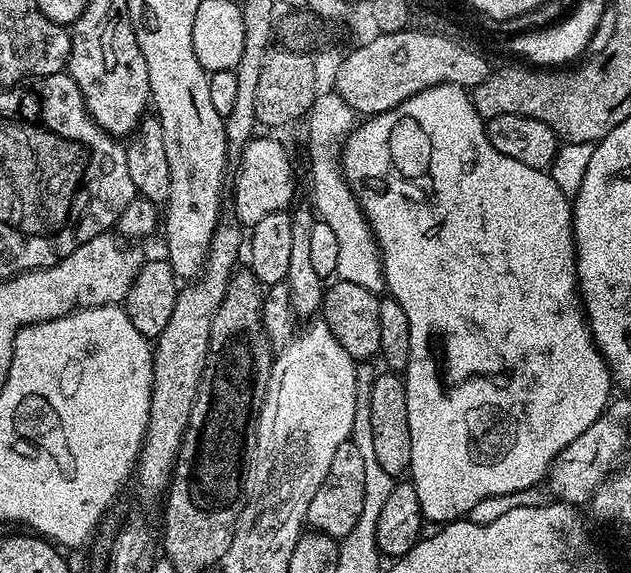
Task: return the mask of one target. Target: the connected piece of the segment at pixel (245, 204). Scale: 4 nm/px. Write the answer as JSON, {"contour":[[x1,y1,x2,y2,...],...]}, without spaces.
{"contour":[[261,137,251,139,242,150,240,166,242,168,238,171,238,180,234,183,234,203,238,206,238,215,243,219,243,224,258,223,260,217,273,211,287,210,295,202,294,167,290,164,290,155,280,140]]}

